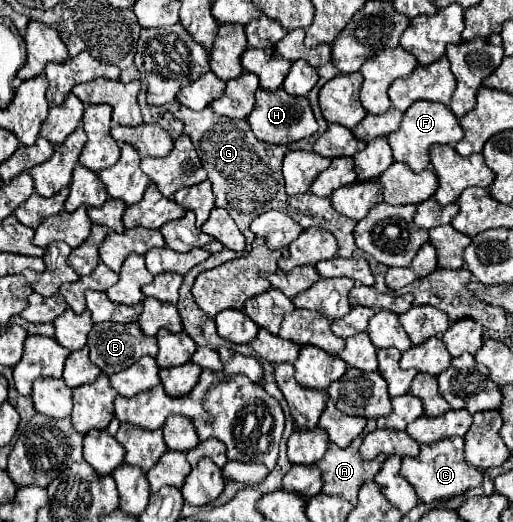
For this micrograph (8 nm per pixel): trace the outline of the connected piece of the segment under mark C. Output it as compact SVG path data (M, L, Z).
M462 437L442 439L432 445L420 445L420 455L402 459L400 475L416 489L418 497L426 505L440 501L440 499L452 499L482 483L482 469L470 467L464 459L464 439Z

